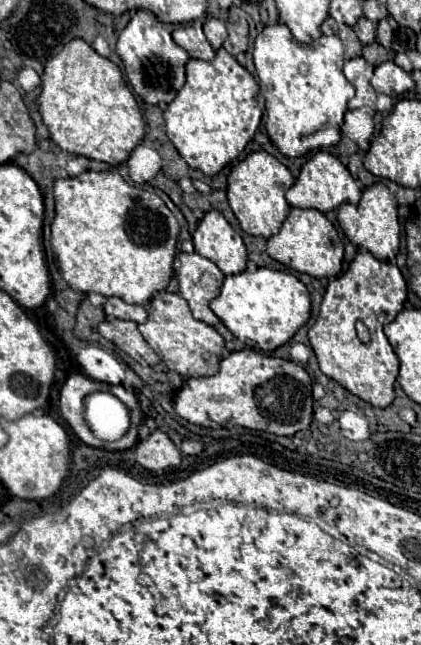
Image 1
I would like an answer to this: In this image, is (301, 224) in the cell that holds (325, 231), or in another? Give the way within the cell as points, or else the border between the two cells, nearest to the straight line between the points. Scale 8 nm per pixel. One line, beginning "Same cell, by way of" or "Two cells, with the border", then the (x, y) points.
Same cell, by way of (306, 213)

